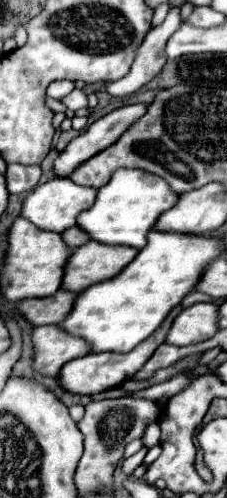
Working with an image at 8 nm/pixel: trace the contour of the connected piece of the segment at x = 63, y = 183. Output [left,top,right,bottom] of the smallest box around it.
[21,177,97,233]

